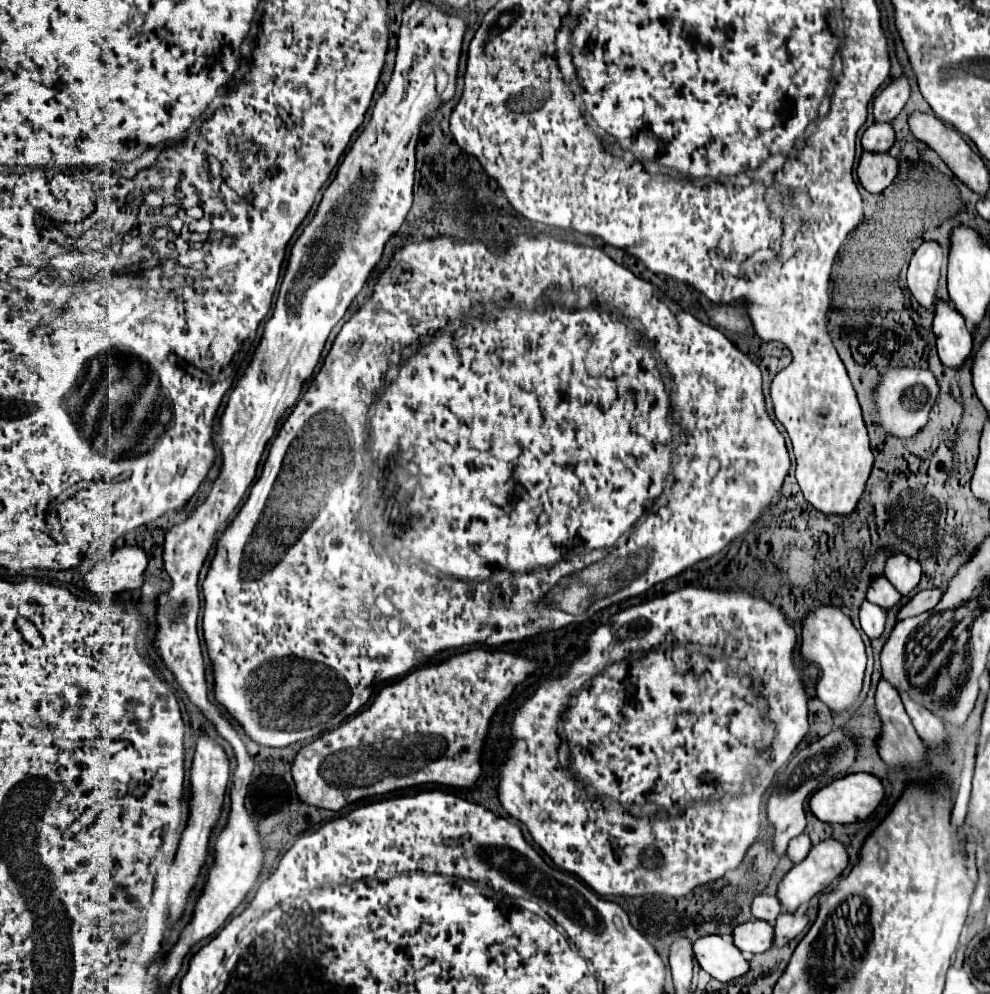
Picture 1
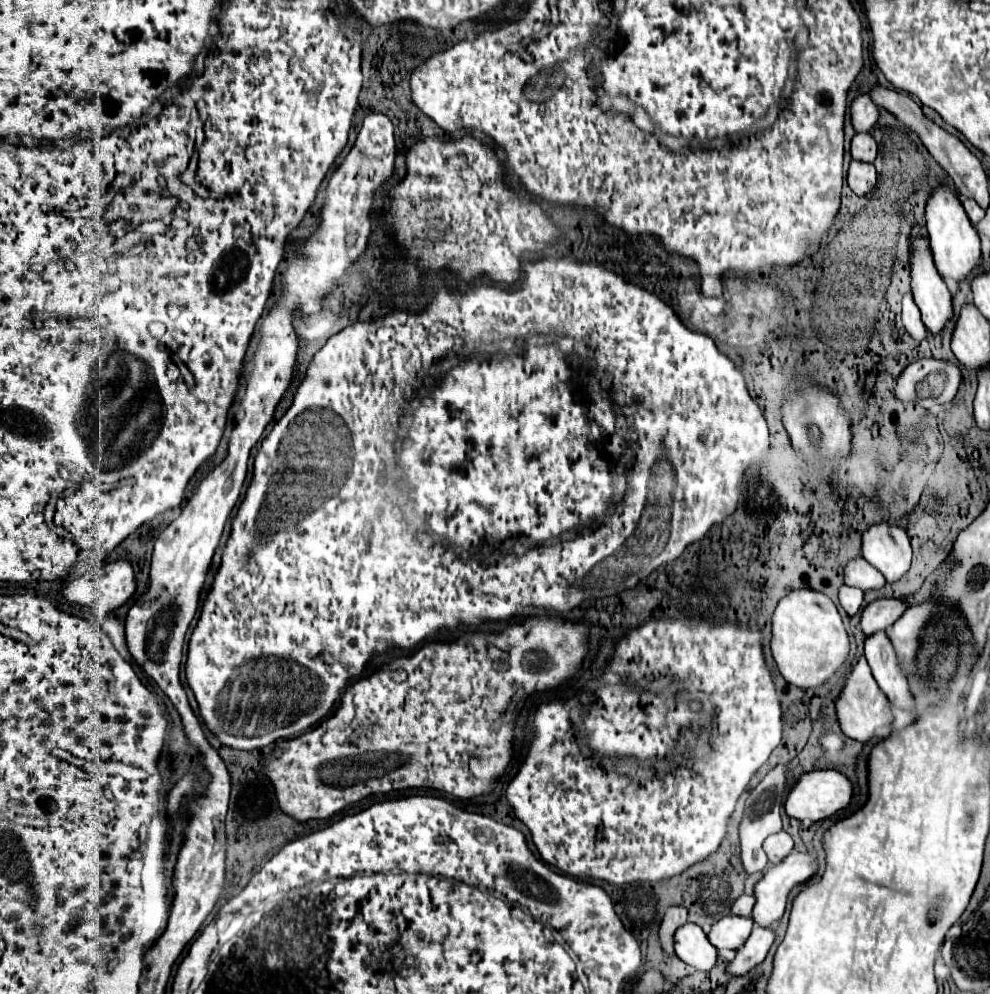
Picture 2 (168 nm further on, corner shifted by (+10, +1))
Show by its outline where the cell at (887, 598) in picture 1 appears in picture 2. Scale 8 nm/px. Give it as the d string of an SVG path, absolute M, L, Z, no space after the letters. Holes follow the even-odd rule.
M859 558L859 560L849 562L849 566L845 568L845 584L861 588L863 592L881 590L885 586L885 578L865 558Z

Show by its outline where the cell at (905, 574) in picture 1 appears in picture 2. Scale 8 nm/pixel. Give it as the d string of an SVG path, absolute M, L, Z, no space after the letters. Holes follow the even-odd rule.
M871 526L863 534L863 556L887 582L897 582L911 568L909 536L901 526Z

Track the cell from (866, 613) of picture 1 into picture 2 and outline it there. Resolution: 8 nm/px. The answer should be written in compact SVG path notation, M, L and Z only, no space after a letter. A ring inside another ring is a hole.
M841 586L839 590L839 600L841 606L849 616L855 616L863 608L863 590L851 588L851 586Z

